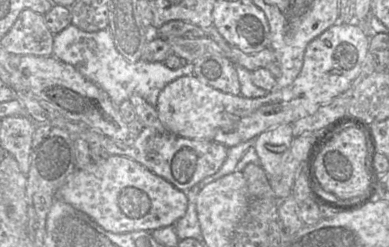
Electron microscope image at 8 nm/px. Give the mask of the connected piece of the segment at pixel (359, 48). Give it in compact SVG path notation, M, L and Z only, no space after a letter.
M337 23L331 26L307 45L302 69L292 84L283 89L273 89L260 98L233 96L202 83L195 76L180 77L166 85L160 92L155 105L158 118L167 131L180 137L212 141L227 148L237 146L279 125L291 125L301 118L314 114L322 105L344 95L362 71L368 53L369 39L369 35L357 23Z

